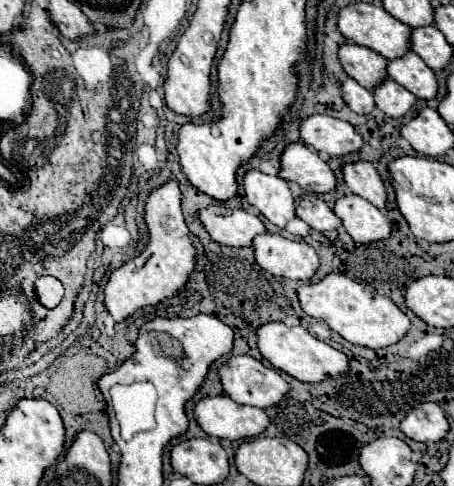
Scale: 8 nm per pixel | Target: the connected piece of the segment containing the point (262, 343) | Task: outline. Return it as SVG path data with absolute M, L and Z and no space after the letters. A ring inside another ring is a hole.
M282 321L264 323L256 329L256 339L262 357L268 359L272 367L288 373L298 381L318 383L328 375L342 375L344 371L348 371L348 357L342 351L330 347L328 343L312 337L304 327L288 327Z

